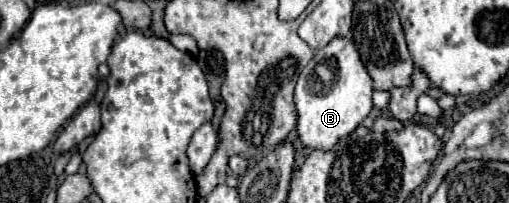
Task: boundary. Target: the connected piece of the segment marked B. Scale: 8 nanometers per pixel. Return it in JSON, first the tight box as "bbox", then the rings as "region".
{"bbox":[295,38,373,150],"region":[[[333,38],[325,48],[317,50],[311,62],[301,70],[295,86],[297,132],[303,146],[329,150],[343,136],[351,134],[373,108],[373,82],[359,58],[353,38]]]}

